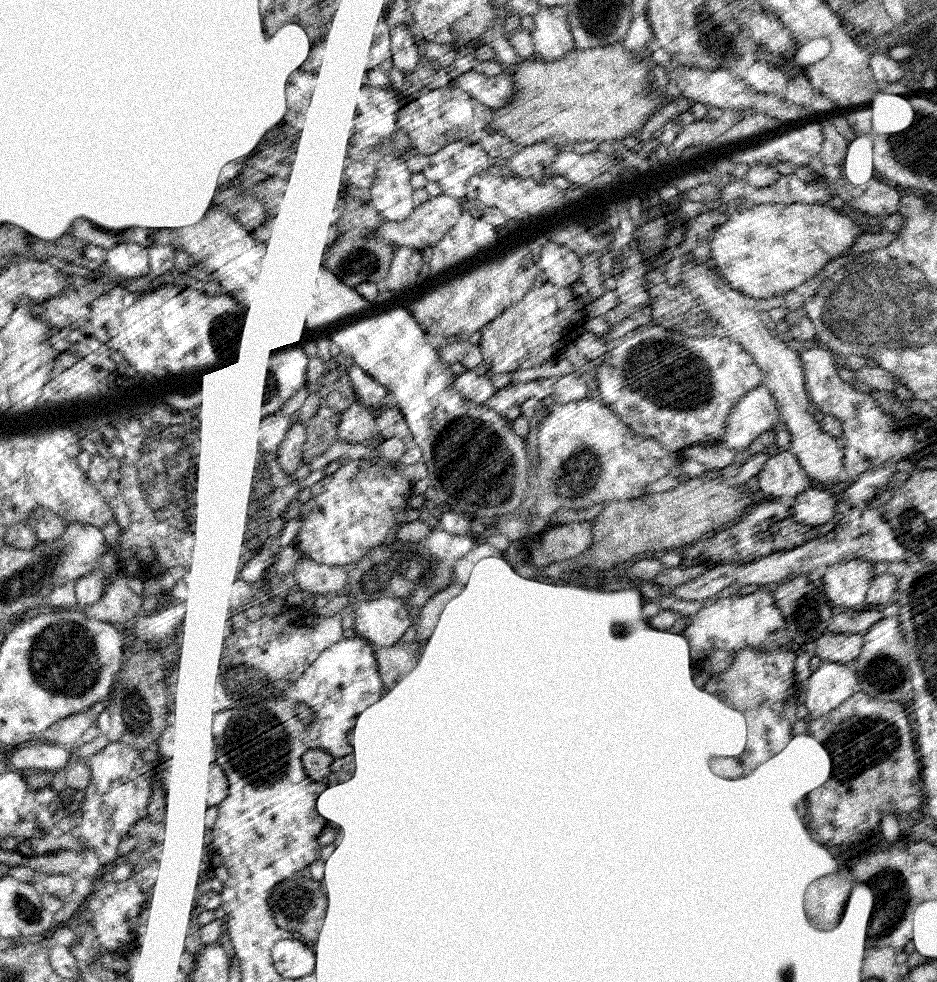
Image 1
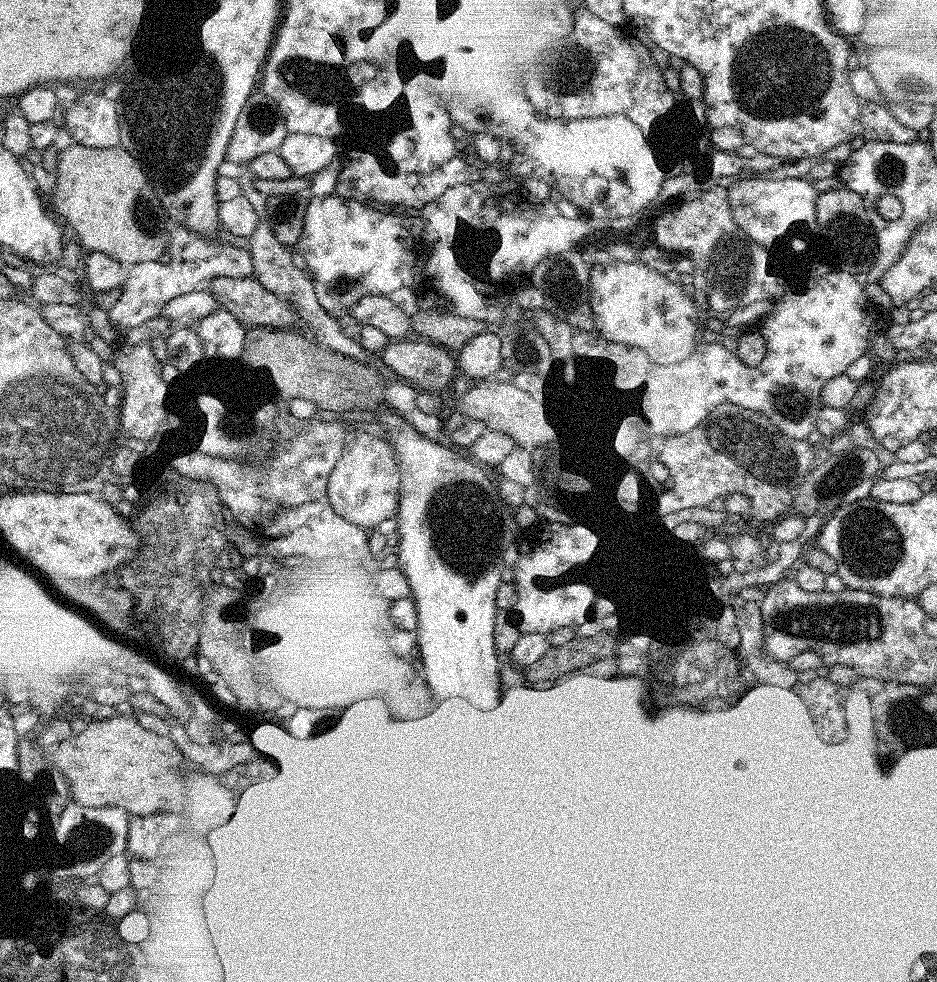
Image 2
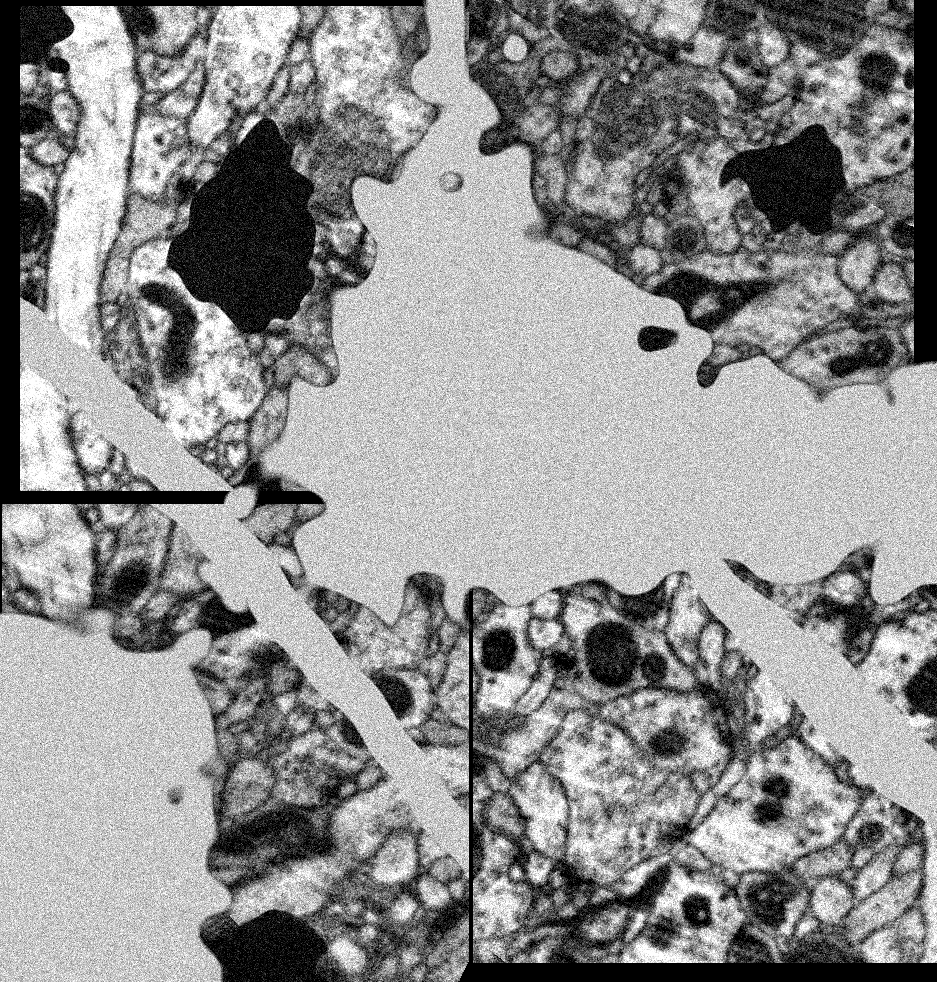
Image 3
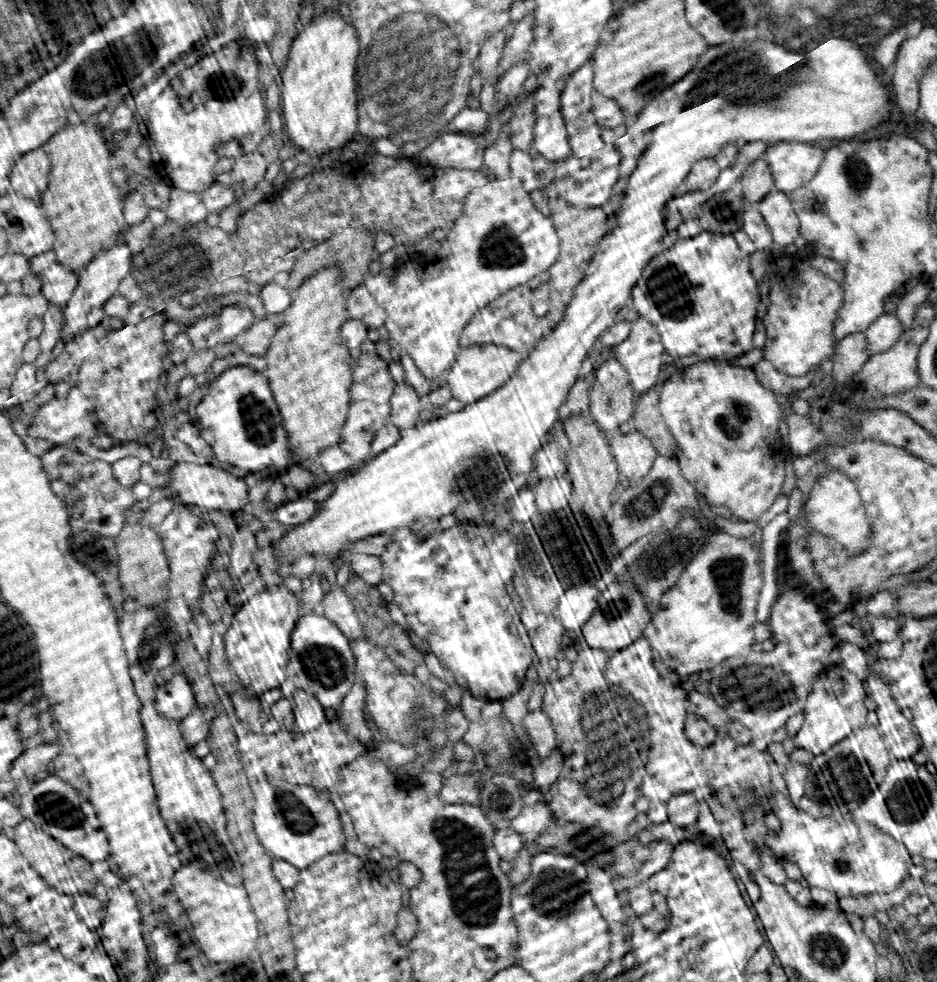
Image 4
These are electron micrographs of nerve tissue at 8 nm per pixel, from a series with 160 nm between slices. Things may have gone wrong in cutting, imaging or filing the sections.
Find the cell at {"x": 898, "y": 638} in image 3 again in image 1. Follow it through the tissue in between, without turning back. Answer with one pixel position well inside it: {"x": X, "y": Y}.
{"x": 723, "y": 626}

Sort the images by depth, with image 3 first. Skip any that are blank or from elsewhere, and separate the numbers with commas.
3, 4, 2, 1

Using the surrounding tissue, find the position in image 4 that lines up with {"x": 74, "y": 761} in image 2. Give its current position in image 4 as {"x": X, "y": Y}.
{"x": 76, "y": 185}

